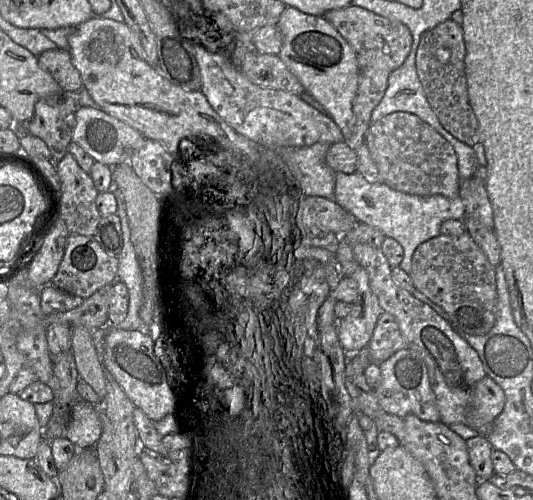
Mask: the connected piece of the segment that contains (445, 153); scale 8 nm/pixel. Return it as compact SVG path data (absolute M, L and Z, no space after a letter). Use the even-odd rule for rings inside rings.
M393 112L372 123L366 144L378 168L381 182L417 196L441 195L454 198L459 193L458 160L453 146L429 124L408 112Z

